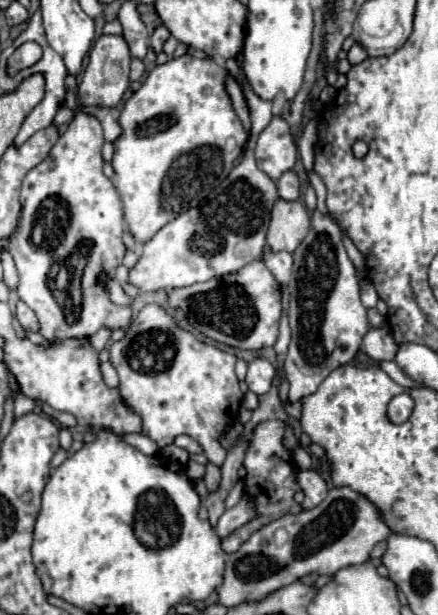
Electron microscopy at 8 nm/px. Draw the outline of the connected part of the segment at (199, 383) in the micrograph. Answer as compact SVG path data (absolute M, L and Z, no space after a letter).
M146 305L124 339L112 343L110 363L118 371L118 389L124 403L142 419L142 435L156 441L158 447L172 445L178 435L190 435L202 445L208 461L218 467L224 463L226 451L218 435L236 421L242 401L232 353L200 343L180 329L162 307Z

